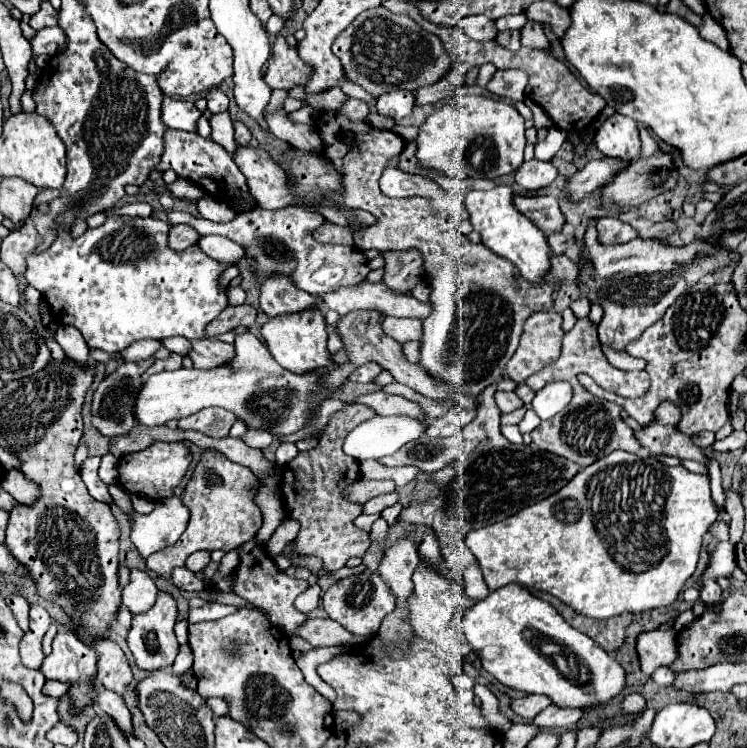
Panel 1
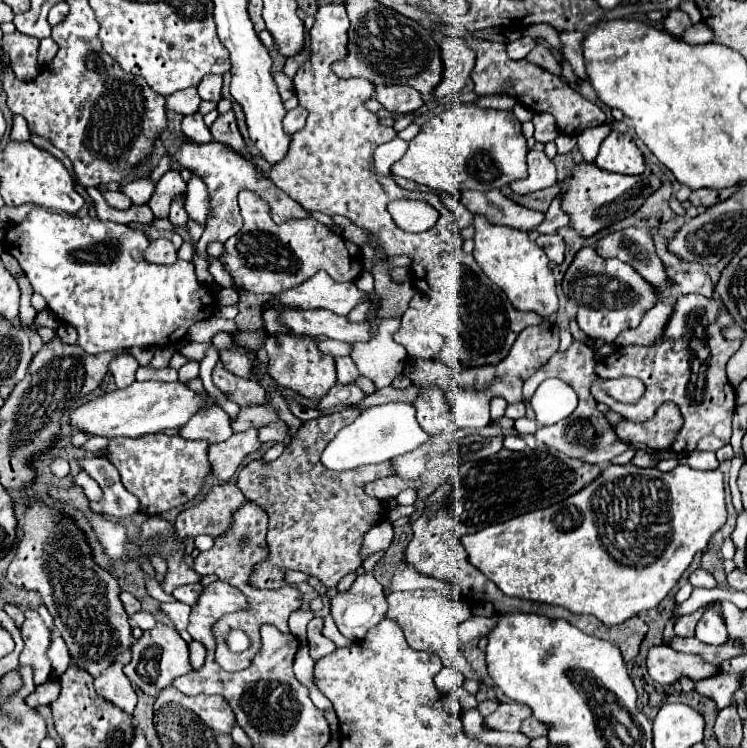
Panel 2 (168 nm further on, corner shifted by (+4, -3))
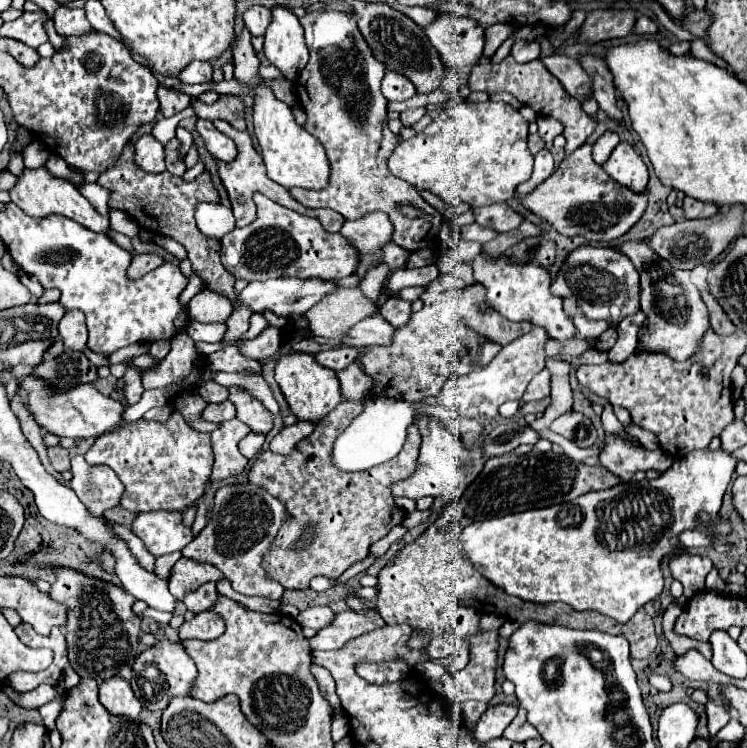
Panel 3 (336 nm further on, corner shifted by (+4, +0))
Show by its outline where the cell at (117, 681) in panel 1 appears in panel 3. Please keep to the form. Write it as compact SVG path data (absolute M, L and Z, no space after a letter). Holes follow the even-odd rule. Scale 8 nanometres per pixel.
M109 678L99 684L99 700L109 714L137 718L141 712L141 702L135 698L131 686L123 678Z

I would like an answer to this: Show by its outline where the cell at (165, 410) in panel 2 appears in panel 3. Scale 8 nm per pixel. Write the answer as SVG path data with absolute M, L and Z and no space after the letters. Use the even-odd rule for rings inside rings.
M35 374L21 376L21 388L27 394L27 408L33 414L35 422L59 436L59 438L97 438L107 430L113 430L121 424L121 414L127 408L125 402L103 396L93 384L79 384L69 390L55 390L55 386Z

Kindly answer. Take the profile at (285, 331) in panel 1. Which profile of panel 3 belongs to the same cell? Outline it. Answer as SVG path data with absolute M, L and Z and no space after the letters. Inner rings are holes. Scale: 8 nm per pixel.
M285 354L285 356L277 358L275 380L281 386L281 392L289 404L291 412L297 416L297 420L307 420L307 422L319 424L341 402L339 380L337 380L335 372L327 370L325 366L319 366L311 354Z

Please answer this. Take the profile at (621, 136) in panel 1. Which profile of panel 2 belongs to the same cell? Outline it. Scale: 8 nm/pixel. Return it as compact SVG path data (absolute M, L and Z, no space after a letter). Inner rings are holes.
M611 131L599 147L599 155L595 165L605 171L625 173L625 175L639 175L645 171L643 153L631 139L631 135Z

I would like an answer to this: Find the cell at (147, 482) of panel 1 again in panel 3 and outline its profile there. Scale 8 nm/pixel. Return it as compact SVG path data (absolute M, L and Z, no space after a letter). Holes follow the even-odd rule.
M173 412L167 422L147 422L137 420L131 424L123 424L113 434L103 434L95 440L91 450L85 454L87 462L105 464L115 470L117 478L123 482L123 498L121 506L131 512L149 512L149 510L185 510L191 506L199 496L203 496L203 488L209 482L211 466L213 466L213 448L211 448L211 434L197 432L193 426L187 424L183 414Z

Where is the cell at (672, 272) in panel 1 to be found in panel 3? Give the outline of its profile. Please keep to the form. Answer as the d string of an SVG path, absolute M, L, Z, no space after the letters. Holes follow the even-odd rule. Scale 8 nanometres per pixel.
M579 246L567 254L557 278L551 282L551 292L561 298L575 298L583 314L591 320L619 324L625 316L639 310L639 272L619 250Z

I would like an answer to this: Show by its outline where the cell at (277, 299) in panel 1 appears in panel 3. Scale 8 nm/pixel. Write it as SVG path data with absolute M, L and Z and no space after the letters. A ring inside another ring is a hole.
M379 314L373 318L365 318L359 322L355 328L349 330L347 338L341 342L345 346L355 346L355 348L371 348L371 346L389 346L393 342L395 326L391 326L387 320L383 320Z

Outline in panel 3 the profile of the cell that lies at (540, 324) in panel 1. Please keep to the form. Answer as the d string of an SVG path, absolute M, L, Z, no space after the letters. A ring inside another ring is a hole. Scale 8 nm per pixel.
M533 326L531 332L503 346L491 364L473 370L465 376L451 374L443 384L441 392L437 394L437 402L451 410L457 410L467 418L495 418L499 414L499 406L507 400L521 400L531 378L545 368L547 360L547 354L543 350L545 342L547 342L547 332L539 330L539 326Z

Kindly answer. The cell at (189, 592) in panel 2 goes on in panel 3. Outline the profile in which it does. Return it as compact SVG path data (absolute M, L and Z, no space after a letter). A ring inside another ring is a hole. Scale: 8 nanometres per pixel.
M207 582L199 590L187 594L187 598L183 602L185 602L187 610L191 610L191 612L205 612L205 610L211 610L217 604L217 600L219 600L219 592L217 592L215 582Z

